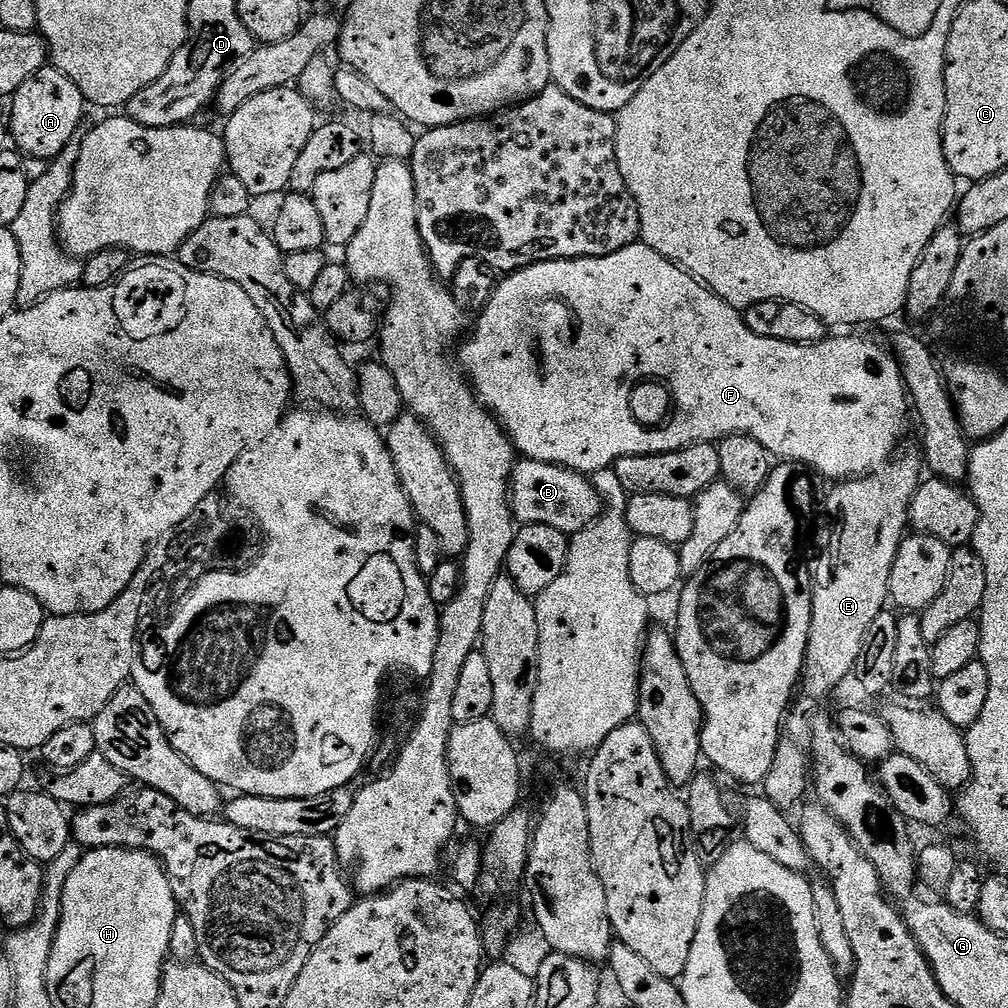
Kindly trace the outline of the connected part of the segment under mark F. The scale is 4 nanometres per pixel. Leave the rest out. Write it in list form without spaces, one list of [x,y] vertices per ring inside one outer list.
[[[643,242],[626,246],[609,256],[547,260],[519,268],[497,283],[479,316],[472,337],[463,341],[464,349],[459,360],[463,371],[470,377],[477,400],[496,417],[512,440],[512,447],[523,459],[561,464],[572,472],[593,474],[603,468],[611,469],[617,460],[627,456],[657,456],[663,452],[677,452],[689,444],[711,444],[727,436],[749,436],[754,442],[766,446],[766,450],[781,461],[803,464],[817,477],[843,482],[867,476],[893,459],[896,443],[904,436],[908,412],[910,416],[910,392],[908,396],[904,389],[906,381],[899,359],[891,356],[878,341],[868,336],[836,336],[817,344],[791,344],[778,342],[778,338],[762,338],[746,326],[741,309],[727,304],[721,296],[715,296],[705,284],[699,284],[691,274]]]

